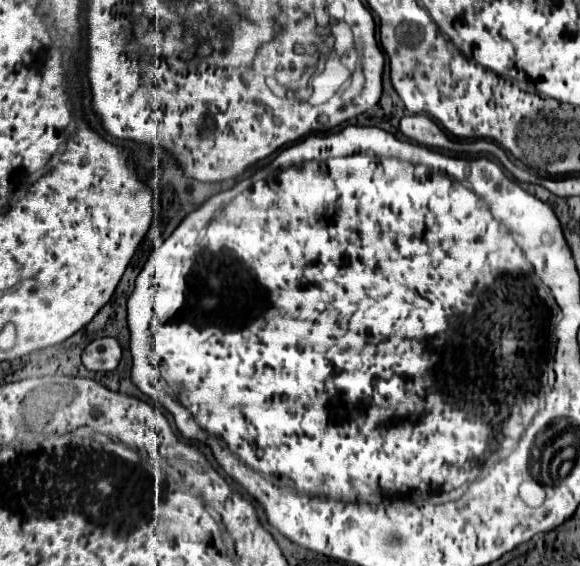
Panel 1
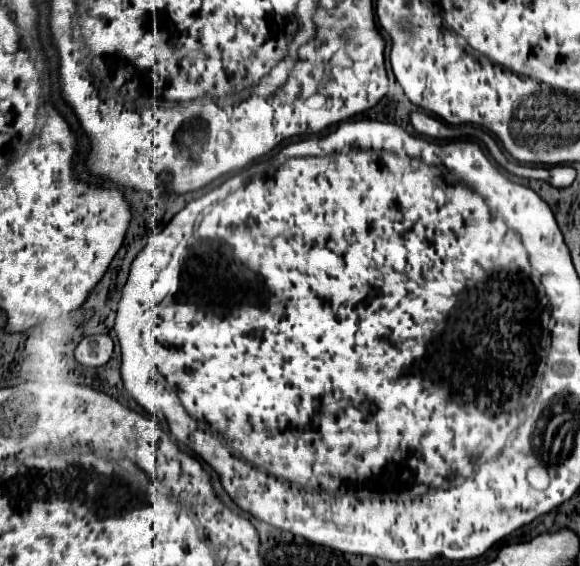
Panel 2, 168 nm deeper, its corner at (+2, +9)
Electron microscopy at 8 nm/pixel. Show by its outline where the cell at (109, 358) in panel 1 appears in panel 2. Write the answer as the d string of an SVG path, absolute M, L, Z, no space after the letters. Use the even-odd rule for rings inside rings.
M91 335L85 337L77 349L75 359L85 367L101 367L113 355L113 339L109 335Z

